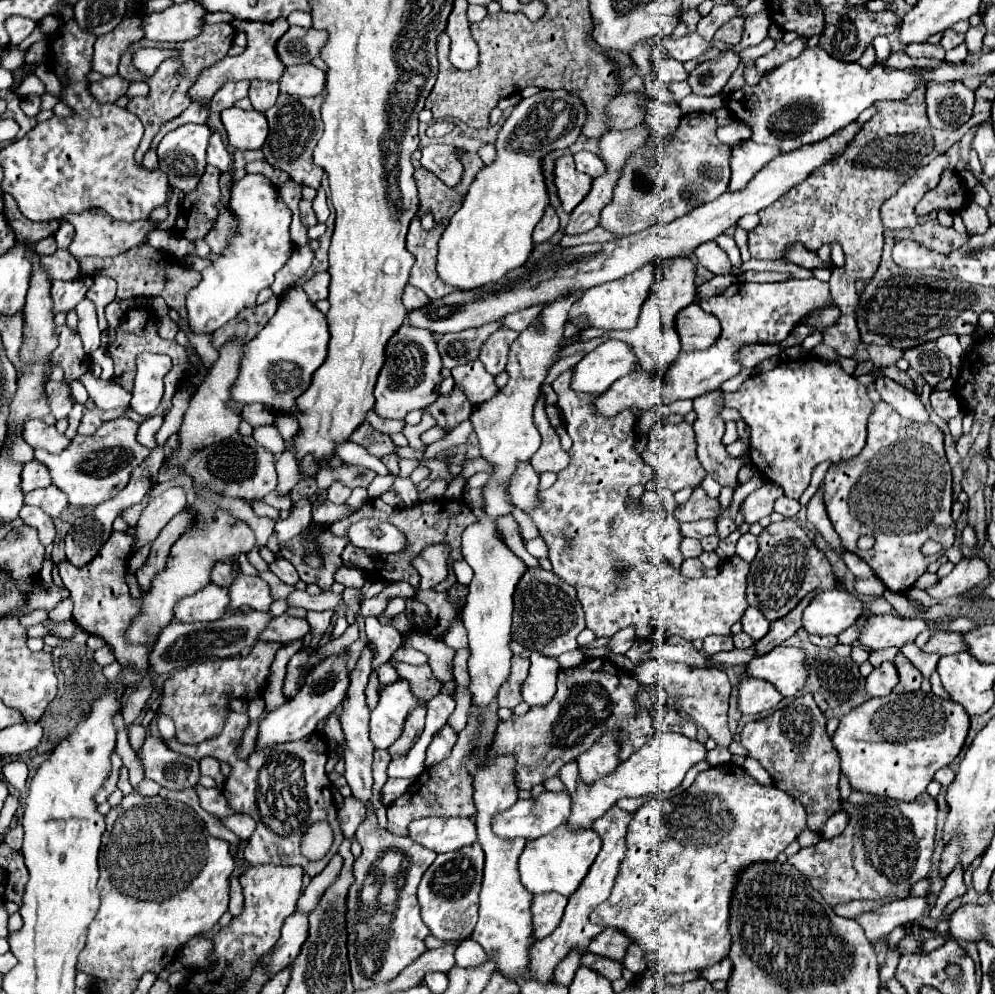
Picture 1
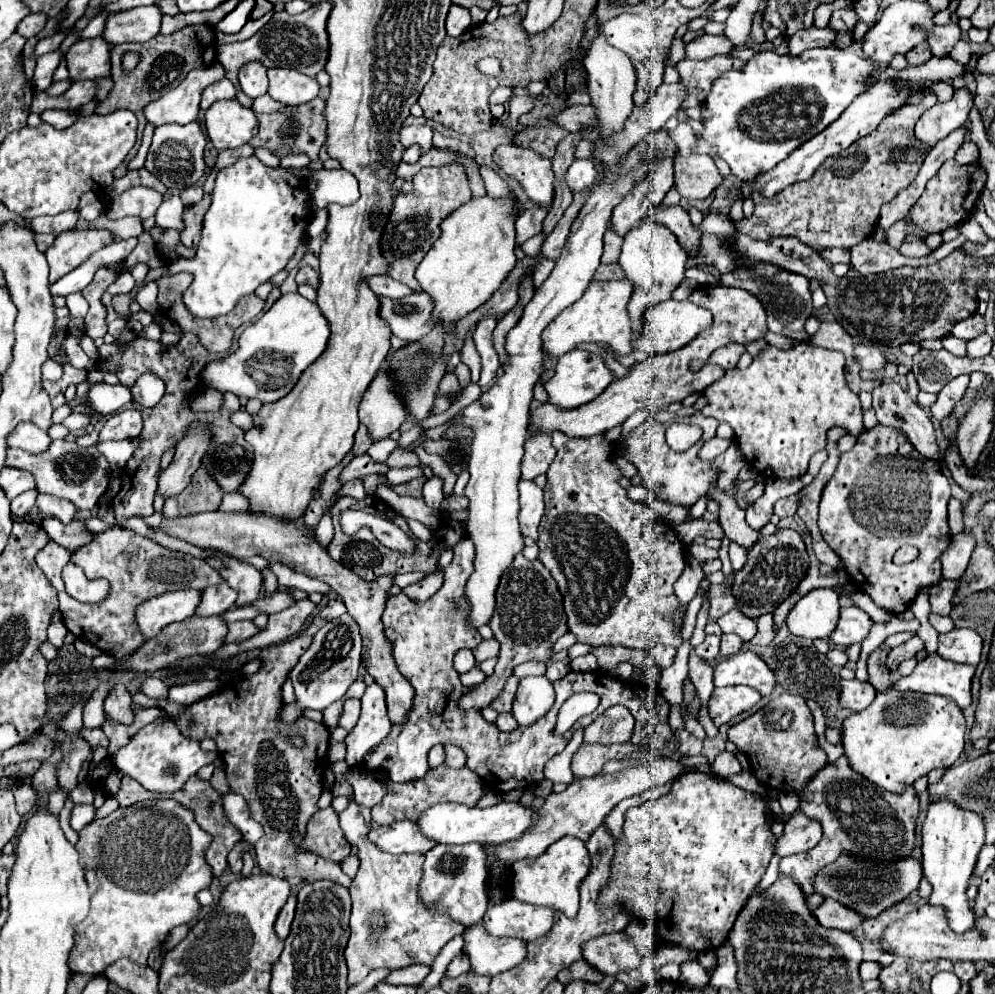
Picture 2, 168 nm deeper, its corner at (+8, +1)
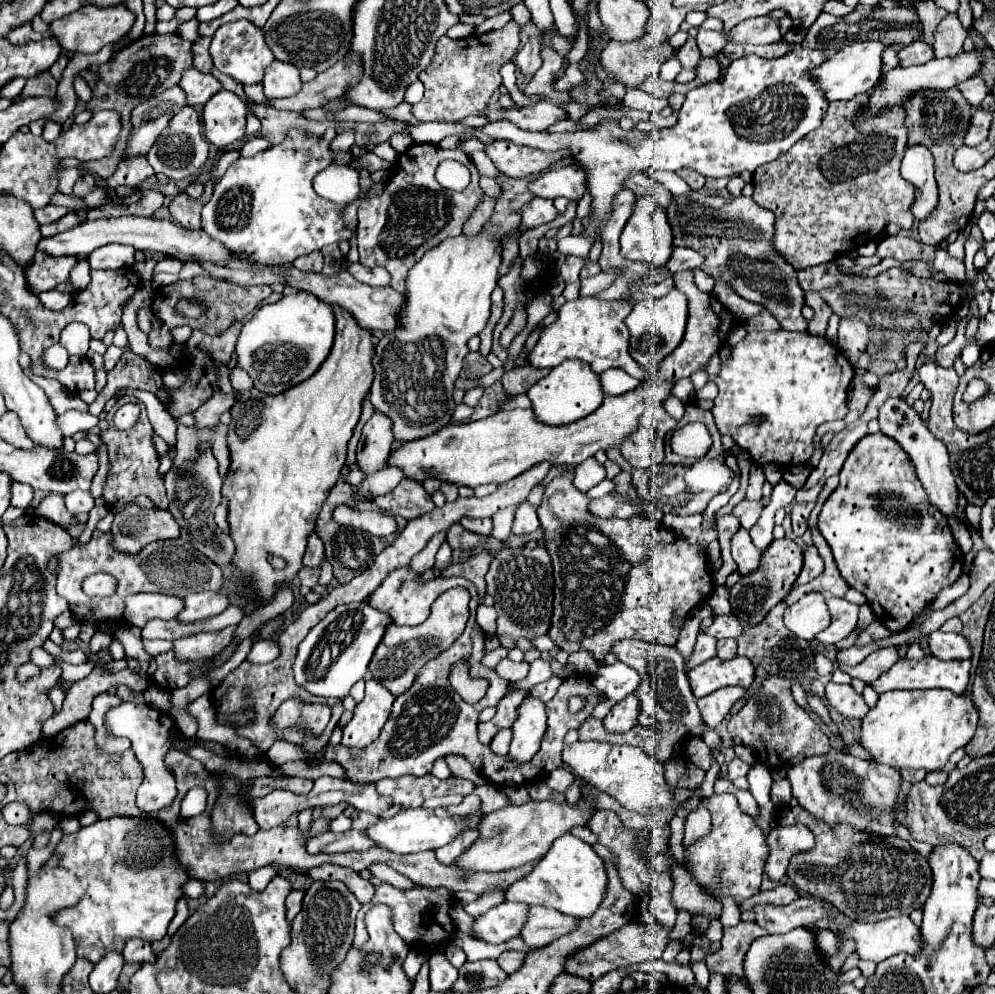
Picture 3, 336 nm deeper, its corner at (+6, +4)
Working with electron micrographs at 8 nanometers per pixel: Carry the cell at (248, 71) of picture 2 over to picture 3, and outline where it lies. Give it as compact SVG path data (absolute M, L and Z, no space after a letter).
M237 20L231 24L219 26L211 38L209 54L219 72L229 74L231 78L235 78L241 84L259 84L263 80L265 68L275 60L271 48L265 42L263 28L251 24L249 20Z

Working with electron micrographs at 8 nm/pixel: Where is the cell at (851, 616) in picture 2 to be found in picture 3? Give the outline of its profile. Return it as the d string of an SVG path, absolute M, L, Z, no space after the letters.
M827 596L825 602L829 608L831 624L823 632L819 632L815 640L819 640L821 644L835 644L845 636L849 636L851 630L855 630L859 606L847 602L845 598L835 598L835 596Z

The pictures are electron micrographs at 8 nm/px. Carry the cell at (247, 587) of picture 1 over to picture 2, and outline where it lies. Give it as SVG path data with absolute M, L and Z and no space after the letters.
M225 581L221 585L203 589L203 597L201 597L201 605L197 609L197 617L211 617L211 615L221 615L225 611L229 611L231 607L235 607L235 599L237 599L237 591L231 589Z

